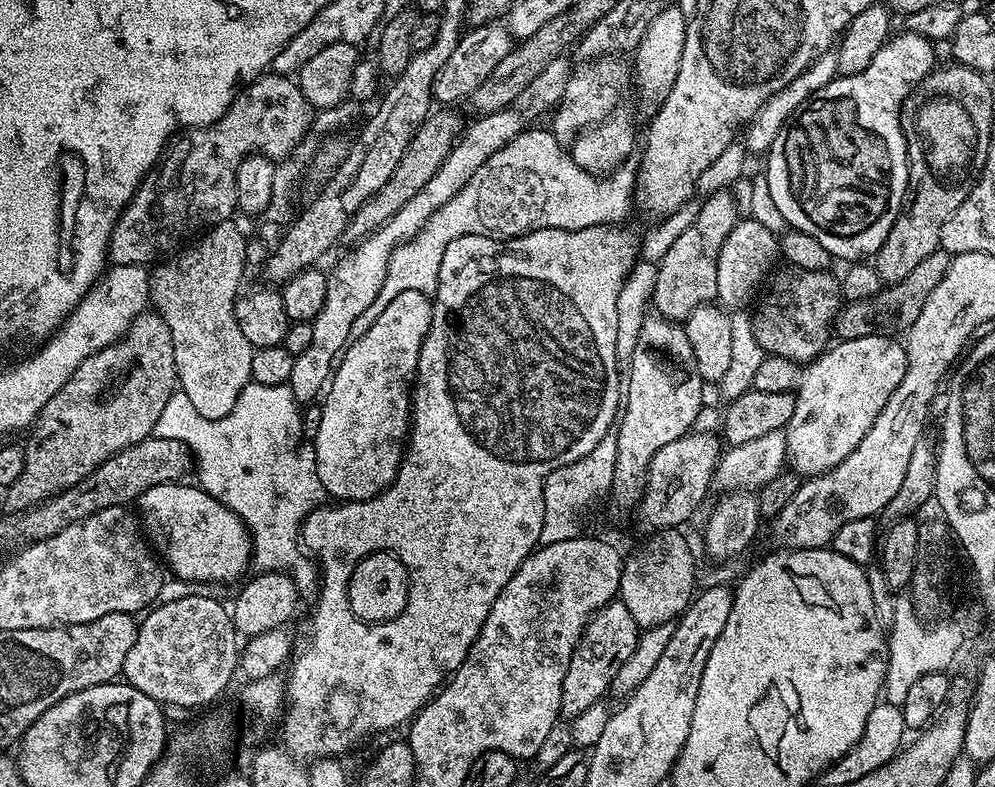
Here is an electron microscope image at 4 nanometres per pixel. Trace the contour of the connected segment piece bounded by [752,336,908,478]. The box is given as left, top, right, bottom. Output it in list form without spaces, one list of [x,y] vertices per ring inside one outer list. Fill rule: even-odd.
[[[863,336],[862,338],[854,338],[853,340],[842,340],[842,341],[833,343],[831,347],[827,349],[827,351],[817,356],[815,360],[811,361],[811,363],[809,363],[807,367],[803,369],[803,371],[802,371],[801,365],[796,364],[792,360],[783,360],[783,358],[781,358],[780,356],[765,355],[764,361],[762,362],[762,366],[758,366],[758,370],[755,371],[754,373],[754,380],[752,382],[752,388],[755,389],[755,391],[760,394],[778,394],[779,392],[795,391],[794,395],[796,398],[796,405],[794,406],[794,414],[790,418],[790,422],[788,423],[787,429],[784,432],[784,437],[786,438],[786,450],[788,451],[788,458],[786,461],[787,467],[791,469],[791,471],[795,472],[797,476],[801,478],[807,478],[809,476],[821,476],[822,473],[824,473],[826,470],[830,470],[834,466],[838,466],[839,464],[841,464],[842,461],[844,461],[844,459],[848,457],[848,455],[851,454],[851,452],[854,450],[854,446],[858,446],[858,442],[862,442],[862,438],[866,438],[866,430],[870,430],[870,426],[874,426],[874,418],[878,418],[878,414],[882,414],[882,406],[886,406],[886,402],[890,402],[890,394],[894,394],[894,390],[898,386],[898,382],[902,382],[902,374],[906,374],[907,365],[908,363],[906,362],[906,354],[904,353],[903,343],[901,343],[899,339],[893,338],[891,336]],[[799,372],[804,372],[804,373],[802,373],[800,376],[800,389],[797,390],[795,388],[796,375],[798,375]]]

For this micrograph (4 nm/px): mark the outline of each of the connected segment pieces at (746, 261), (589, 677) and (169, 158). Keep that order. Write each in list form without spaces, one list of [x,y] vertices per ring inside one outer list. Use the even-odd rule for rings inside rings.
[[[737,219],[734,230],[730,230],[726,242],[722,242],[722,254],[718,254],[716,300],[728,310],[747,309],[747,304],[757,299],[760,283],[769,279],[768,271],[775,260],[778,260],[778,236],[754,219]]]
[[[619,598],[611,600],[589,618],[570,658],[570,666],[566,666],[566,678],[562,678],[560,714],[565,721],[571,722],[578,718],[590,706],[601,703],[605,699],[604,695],[609,695],[614,674],[618,674],[622,662],[626,662],[630,654],[634,654],[634,646],[638,646],[641,631],[633,615]]]
[[[279,74],[259,76],[253,84],[238,93],[236,101],[226,109],[221,120],[215,120],[205,128],[187,129],[183,133],[184,140],[176,138],[167,145],[162,159],[145,176],[138,190],[132,195],[132,201],[124,207],[124,213],[114,226],[108,243],[109,261],[113,265],[155,265],[165,254],[175,253],[192,236],[191,232],[200,234],[223,220],[233,219],[237,211],[236,175],[238,166],[242,166],[244,159],[259,154],[267,156],[273,162],[283,162],[291,157],[313,128],[312,103],[306,98],[306,94],[302,94],[299,83],[292,76]]]

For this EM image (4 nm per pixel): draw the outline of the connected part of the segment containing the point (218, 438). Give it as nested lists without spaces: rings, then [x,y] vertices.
[[[248,383],[225,417],[221,420],[207,420],[202,414],[198,414],[187,394],[177,390],[173,392],[170,402],[166,402],[162,418],[158,418],[155,435],[162,440],[177,440],[180,444],[185,444],[194,461],[194,476],[196,472],[200,479],[197,480],[199,487],[222,502],[247,526],[252,537],[251,567],[256,568],[257,573],[288,573],[296,584],[299,599],[315,602],[320,597],[322,576],[317,565],[302,551],[300,530],[304,527],[305,518],[326,500],[316,469],[316,453],[307,447],[296,445],[292,436],[284,436],[284,428],[272,428],[272,396],[256,396],[256,400],[252,400],[252,392],[268,392],[268,386]]]

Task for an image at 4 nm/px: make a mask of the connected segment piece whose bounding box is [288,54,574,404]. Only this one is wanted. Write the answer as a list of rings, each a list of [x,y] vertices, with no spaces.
[[[563,54],[551,60],[546,70],[542,70],[542,74],[538,74],[538,78],[534,78],[534,82],[530,82],[530,86],[526,86],[522,94],[518,94],[515,104],[489,116],[480,116],[472,125],[469,127],[467,125],[461,131],[455,146],[451,148],[450,154],[446,156],[445,162],[442,162],[437,174],[426,182],[423,190],[410,198],[394,218],[388,220],[363,243],[351,249],[349,251],[351,253],[344,257],[334,270],[331,269],[325,305],[311,321],[314,326],[313,339],[308,349],[296,357],[288,383],[300,404],[308,404],[317,399],[329,383],[337,358],[351,341],[352,323],[356,321],[359,314],[376,304],[393,250],[404,241],[415,237],[433,213],[445,205],[470,180],[474,170],[478,170],[478,166],[482,166],[486,158],[502,150],[502,146],[506,146],[524,131],[526,127],[524,116],[530,115],[531,112],[540,112],[543,108],[555,109],[559,104],[574,67],[573,61],[570,62],[567,58],[568,56]]]

